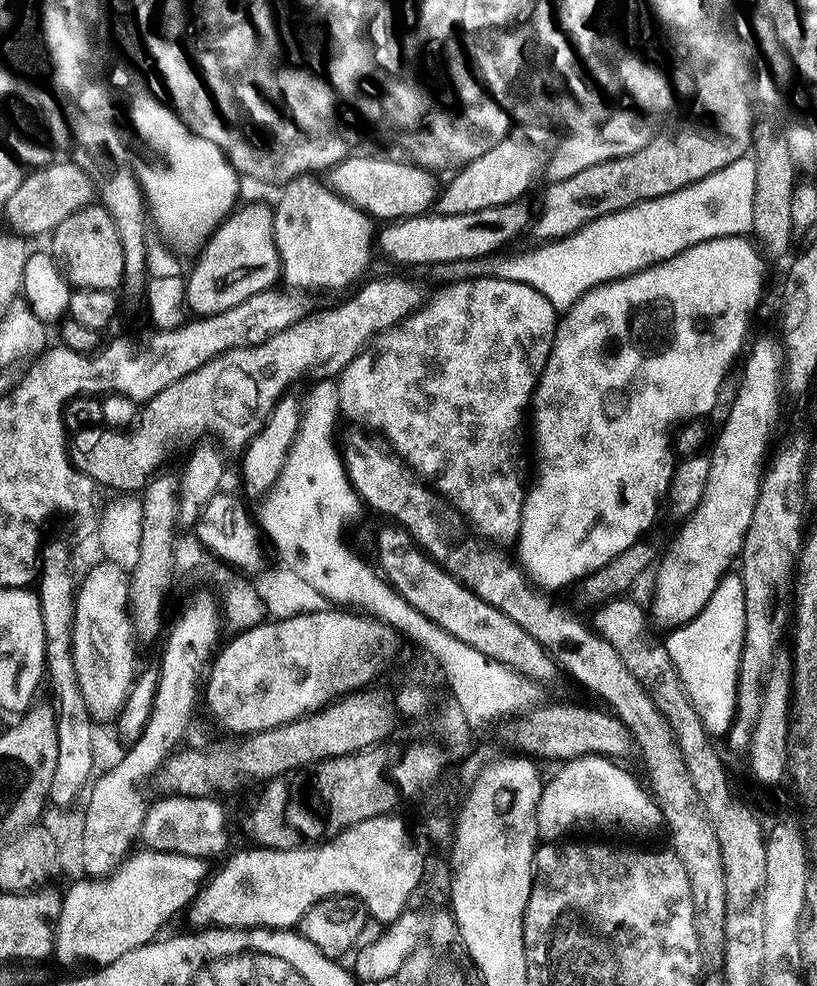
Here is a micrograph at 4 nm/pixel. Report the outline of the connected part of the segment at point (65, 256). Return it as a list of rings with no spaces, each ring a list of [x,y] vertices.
[[[93,204],[71,215],[56,228],[51,240],[50,253],[73,289],[117,291],[123,285],[125,264],[122,242],[114,221],[102,205]]]

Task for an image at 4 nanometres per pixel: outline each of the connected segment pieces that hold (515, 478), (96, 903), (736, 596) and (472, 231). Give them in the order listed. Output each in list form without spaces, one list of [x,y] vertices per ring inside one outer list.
[[[477,278],[463,282],[454,282],[450,288],[444,288],[436,297],[429,299],[424,307],[412,316],[407,316],[398,326],[386,330],[376,337],[364,353],[338,378],[340,388],[340,411],[343,419],[353,420],[353,425],[375,434],[386,441],[387,447],[399,456],[421,481],[430,482],[431,487],[445,501],[448,500],[461,512],[465,521],[471,516],[494,516],[494,506],[510,506],[510,504],[524,504],[526,495],[526,480],[524,484],[524,448],[516,444],[520,440],[520,427],[526,424],[525,413],[529,411],[532,397],[536,395],[536,388],[540,385],[542,374],[548,365],[552,347],[556,341],[558,327],[558,311],[548,299],[538,290],[525,284],[501,280],[499,278]]]
[[[143,851],[129,855],[112,875],[83,878],[84,880],[78,881],[68,893],[63,893],[60,917],[56,919],[55,962],[64,968],[74,968],[78,964],[96,964],[92,966],[102,969],[108,964],[118,962],[118,958],[153,943],[161,935],[159,932],[179,912],[187,913],[191,909],[192,903],[210,879],[209,861],[173,852]]]
[[[729,574],[718,586],[714,598],[683,628],[677,628],[666,641],[670,658],[696,707],[705,730],[713,737],[727,737],[736,718],[736,699],[746,638],[746,590],[740,574]]]
[[[523,203],[504,205],[501,208],[478,210],[477,213],[462,214],[458,217],[444,217],[427,214],[412,219],[389,223],[378,232],[378,252],[396,264],[409,264],[420,268],[423,264],[457,264],[459,260],[483,261],[484,256],[515,242],[522,233],[530,228],[530,216]]]

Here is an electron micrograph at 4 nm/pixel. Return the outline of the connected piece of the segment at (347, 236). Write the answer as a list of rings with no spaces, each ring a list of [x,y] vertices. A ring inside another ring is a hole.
[[[305,174],[283,185],[274,208],[274,234],[283,283],[304,294],[351,289],[367,270],[372,252],[374,256],[373,218],[336,195],[327,183],[316,180],[319,179]]]

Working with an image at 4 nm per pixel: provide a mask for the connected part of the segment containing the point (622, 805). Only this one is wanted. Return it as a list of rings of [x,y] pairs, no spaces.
[[[584,756],[570,760],[560,768],[561,772],[544,785],[542,802],[538,806],[538,830],[544,842],[560,842],[571,832],[625,832],[628,836],[652,836],[665,827],[663,810],[656,798],[632,772],[623,768],[623,763],[606,756]]]

